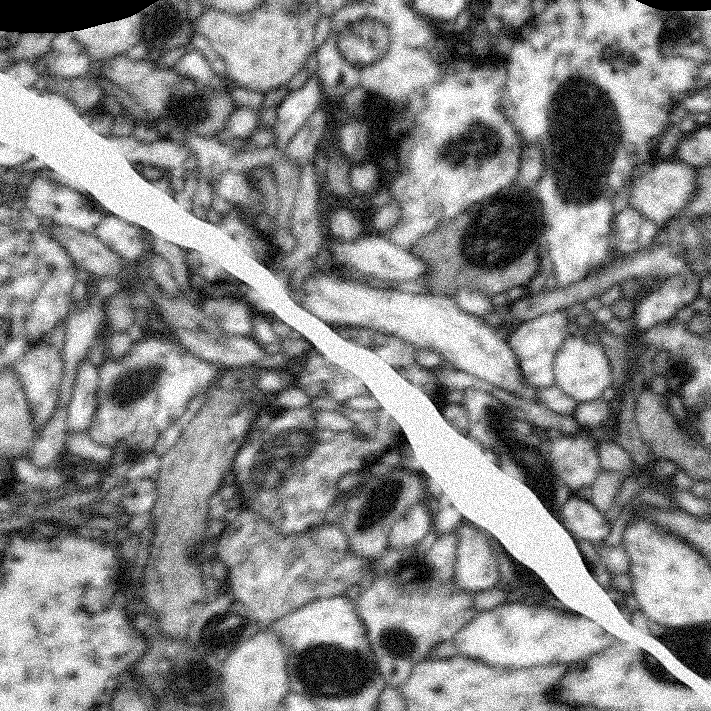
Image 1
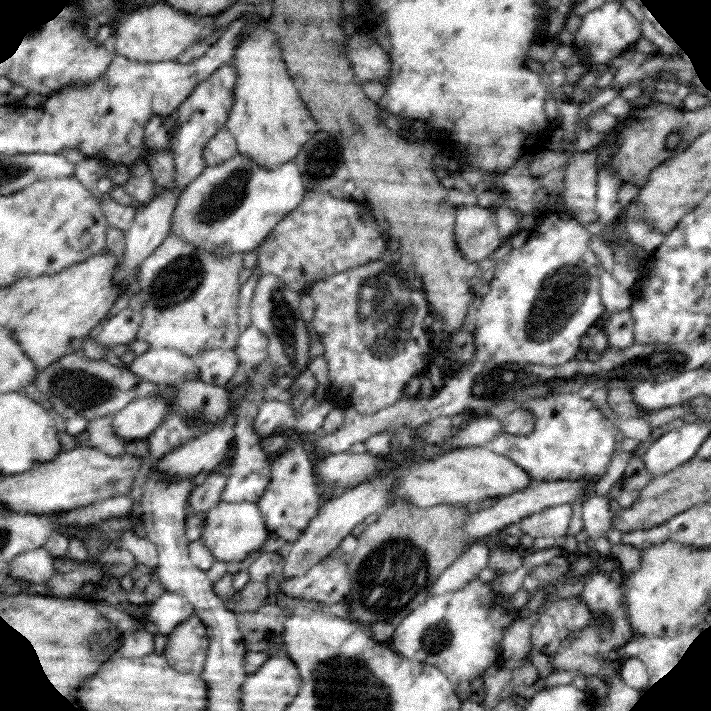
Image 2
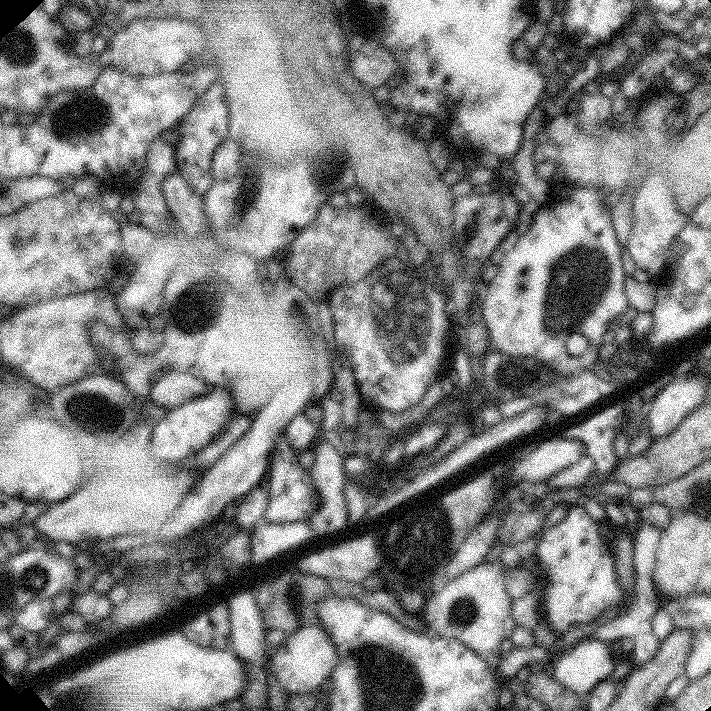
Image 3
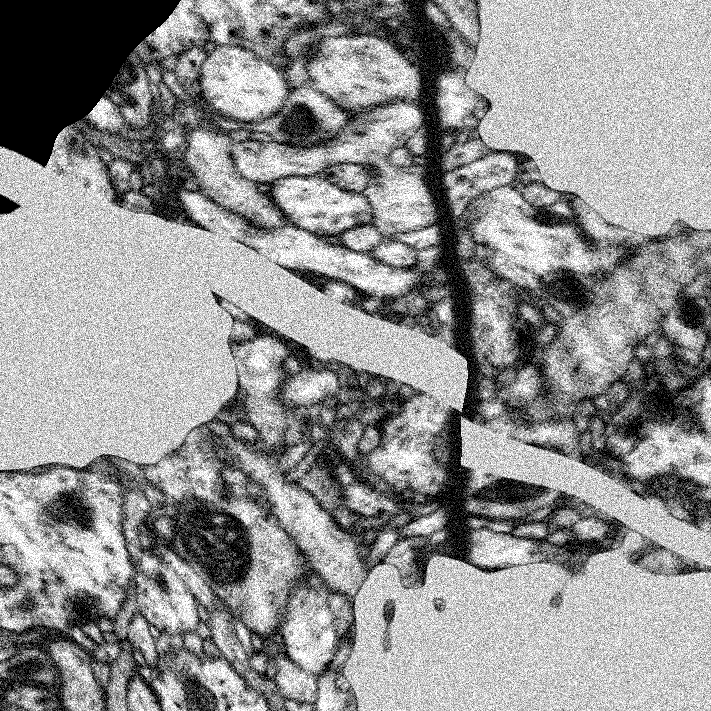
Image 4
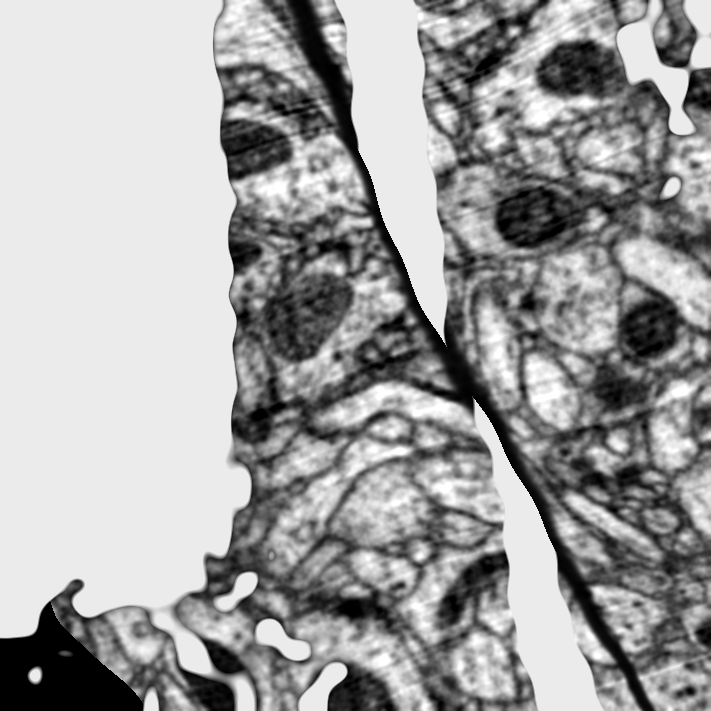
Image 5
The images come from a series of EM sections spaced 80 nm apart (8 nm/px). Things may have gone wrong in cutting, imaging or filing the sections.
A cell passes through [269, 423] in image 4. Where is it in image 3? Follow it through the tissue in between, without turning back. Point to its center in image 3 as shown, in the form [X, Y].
[293, 495]

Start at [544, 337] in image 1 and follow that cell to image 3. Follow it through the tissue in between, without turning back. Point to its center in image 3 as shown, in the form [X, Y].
[330, 520]

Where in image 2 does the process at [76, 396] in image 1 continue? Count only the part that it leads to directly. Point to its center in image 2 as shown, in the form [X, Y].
[614, 297]

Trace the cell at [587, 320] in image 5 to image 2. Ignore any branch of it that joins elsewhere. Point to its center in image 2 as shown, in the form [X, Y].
[328, 580]

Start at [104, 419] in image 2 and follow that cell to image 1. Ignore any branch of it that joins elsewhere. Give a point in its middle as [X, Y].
[604, 490]

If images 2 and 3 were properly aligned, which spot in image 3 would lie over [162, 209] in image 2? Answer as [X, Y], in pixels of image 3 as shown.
[172, 228]

